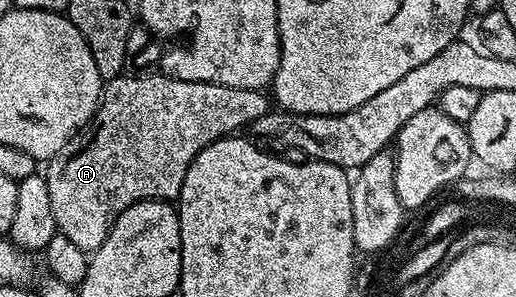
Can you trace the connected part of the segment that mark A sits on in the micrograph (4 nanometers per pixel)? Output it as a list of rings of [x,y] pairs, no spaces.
[[[122,73],[104,84],[101,102],[87,126],[59,153],[44,164],[43,174],[51,196],[51,213],[55,213],[57,230],[79,249],[98,251],[107,241],[107,233],[131,205],[148,199],[173,201],[183,189],[183,177],[191,161],[202,149],[217,139],[232,136],[240,127],[248,128],[271,109],[271,99],[264,90],[235,89],[231,85],[215,85],[199,81],[179,81],[170,75],[129,75]]]

